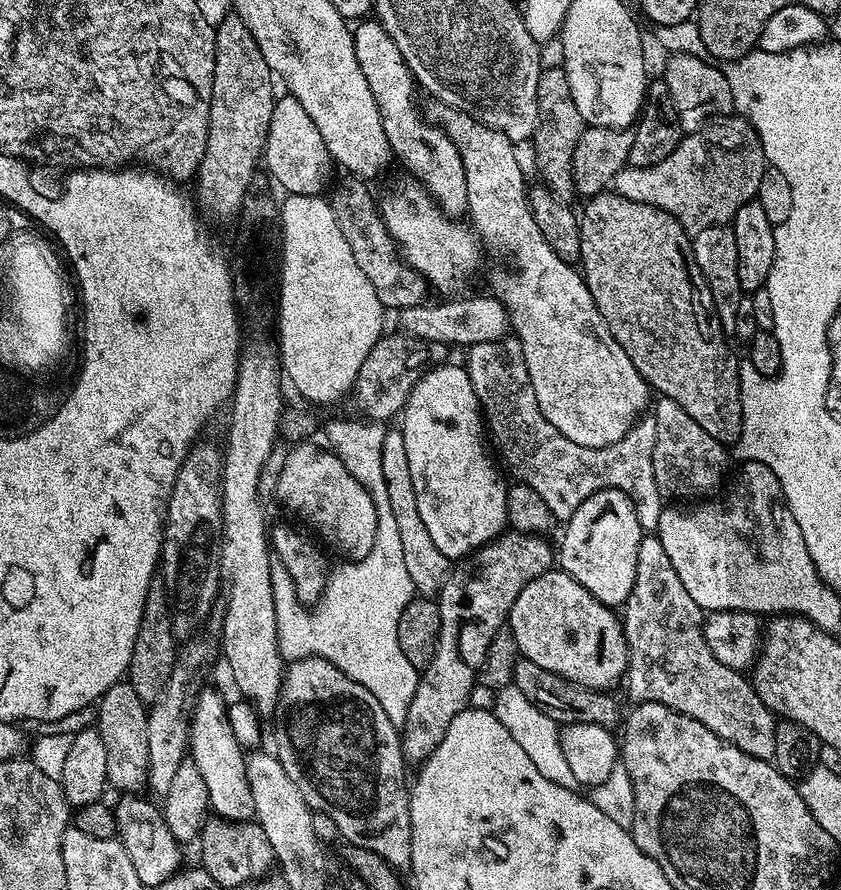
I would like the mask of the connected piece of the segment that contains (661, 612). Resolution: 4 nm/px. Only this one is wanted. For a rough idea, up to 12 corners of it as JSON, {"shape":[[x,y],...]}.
{"shape":[[654,534],[622,606],[626,685],[772,760],[777,717],[722,666]]}

